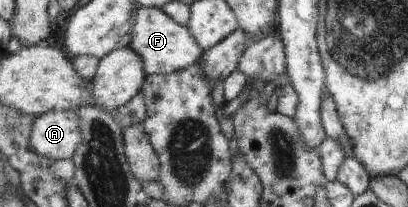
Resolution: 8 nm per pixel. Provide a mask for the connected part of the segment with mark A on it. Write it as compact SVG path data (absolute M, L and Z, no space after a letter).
M58 110L36 117L30 146L40 156L71 160L81 141L81 124L72 110Z

